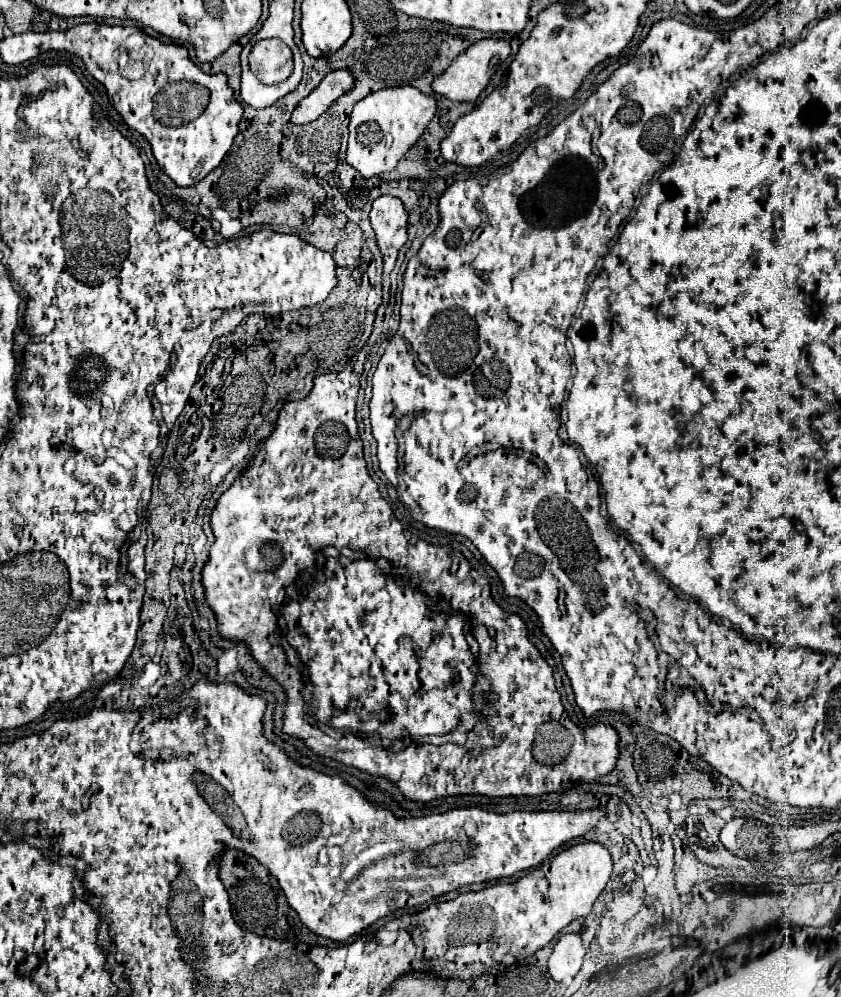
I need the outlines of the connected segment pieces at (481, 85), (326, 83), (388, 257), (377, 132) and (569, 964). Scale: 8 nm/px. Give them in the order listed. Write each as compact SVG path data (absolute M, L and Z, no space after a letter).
M481 39L473 47L469 47L467 53L459 55L459 59L455 59L451 63L451 67L433 81L433 91L451 99L451 101L477 101L477 97L487 87L487 83L493 75L491 63L497 65L497 63L505 61L509 57L509 53L511 53L511 47L507 41L503 41L503 39Z
M339 69L329 75L299 103L291 115L291 123L305 125L323 115L339 97L349 93L355 87L355 77L351 69Z
M381 195L373 201L369 219L371 219L371 227L377 235L377 245L383 253L383 296L376 315L385 315L391 288L389 273L395 265L399 249L407 241L407 211L405 211L401 199L393 197L393 195Z
M411 85L389 87L367 95L359 103L355 103L355 109L351 113L347 163L353 169L357 169L365 179L381 175L385 171L393 171L399 159L423 135L435 111L437 111L435 97L429 97Z
M561 935L551 957L549 957L549 975L555 981L569 981L577 975L583 965L585 947L579 935Z

